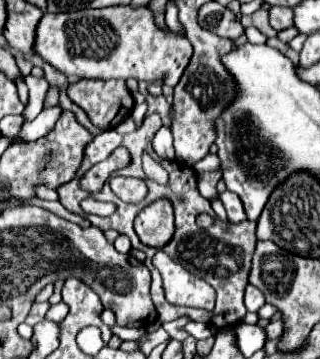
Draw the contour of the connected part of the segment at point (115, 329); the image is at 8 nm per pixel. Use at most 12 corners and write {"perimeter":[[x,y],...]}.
{"perimeter":[[111,327],[119,339],[137,341],[145,335],[145,329],[137,327]]}

